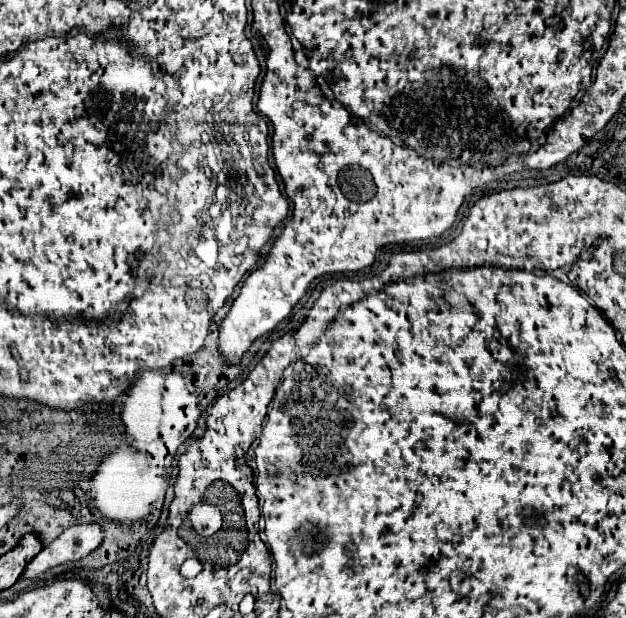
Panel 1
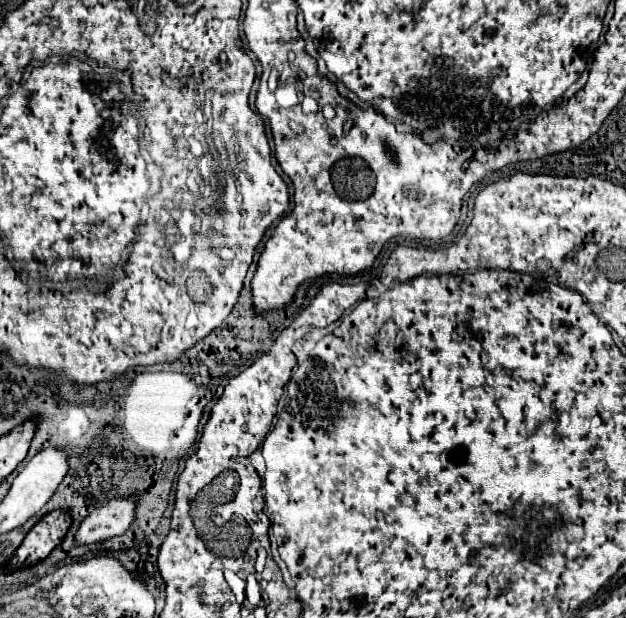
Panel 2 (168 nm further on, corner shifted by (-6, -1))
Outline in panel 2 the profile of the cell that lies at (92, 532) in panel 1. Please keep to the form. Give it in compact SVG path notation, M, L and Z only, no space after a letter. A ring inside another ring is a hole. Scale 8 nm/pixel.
M112 498L102 508L92 510L74 534L76 546L90 546L128 530L134 520L134 498Z

